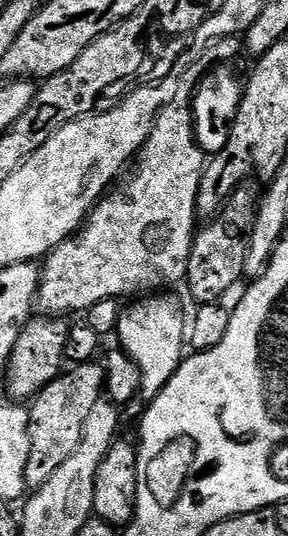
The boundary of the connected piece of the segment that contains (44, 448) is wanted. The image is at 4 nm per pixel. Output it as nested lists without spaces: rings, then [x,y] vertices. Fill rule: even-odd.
[[[100,363],[75,364],[62,371],[28,405],[29,410],[29,461],[25,475],[26,489],[41,488],[53,474],[75,454],[75,446],[83,438],[83,426],[95,402],[103,399],[105,369]]]

